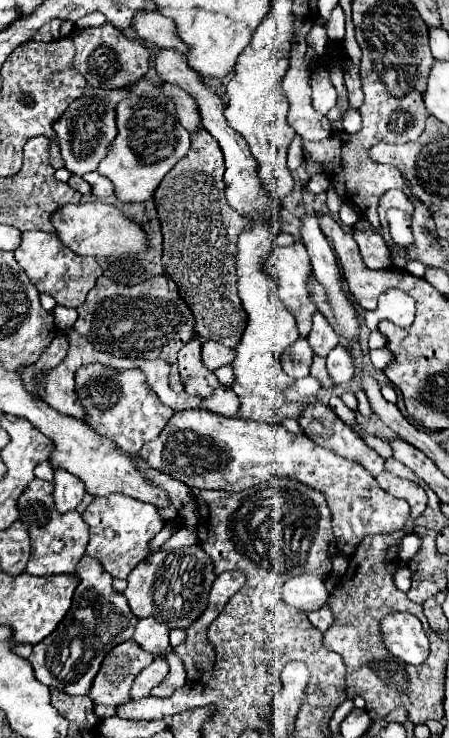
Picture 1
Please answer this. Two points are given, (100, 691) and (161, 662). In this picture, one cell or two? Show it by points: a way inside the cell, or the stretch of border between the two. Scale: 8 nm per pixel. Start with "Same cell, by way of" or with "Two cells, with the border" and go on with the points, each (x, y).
Two cells, with the border (131, 700), (130, 690), (133, 681), (135, 680), (135, 677), (145, 667), (148, 667), (153, 662), (154, 656)

